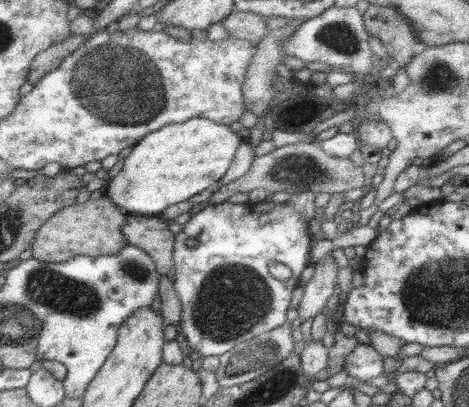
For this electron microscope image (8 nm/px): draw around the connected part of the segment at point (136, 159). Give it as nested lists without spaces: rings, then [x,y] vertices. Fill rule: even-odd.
[[[193,117],[183,123],[164,125],[144,135],[124,157],[120,172],[106,179],[103,195],[130,215],[159,216],[170,205],[189,199],[192,195],[215,185],[233,161],[245,134],[233,132],[229,126],[213,123],[207,118]]]

